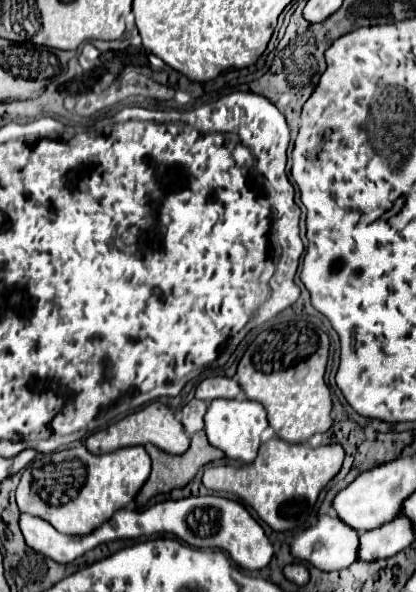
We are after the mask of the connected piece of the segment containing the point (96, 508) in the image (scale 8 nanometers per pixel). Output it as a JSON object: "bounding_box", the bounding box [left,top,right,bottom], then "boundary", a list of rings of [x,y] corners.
{"bounding_box":[17,444,151,534],"boundary":[[[83,444],[51,454],[37,454],[23,470],[17,488],[19,512],[37,516],[53,524],[61,534],[91,534],[113,512],[133,502],[151,472],[151,458],[143,446],[121,448],[95,456]]]}

